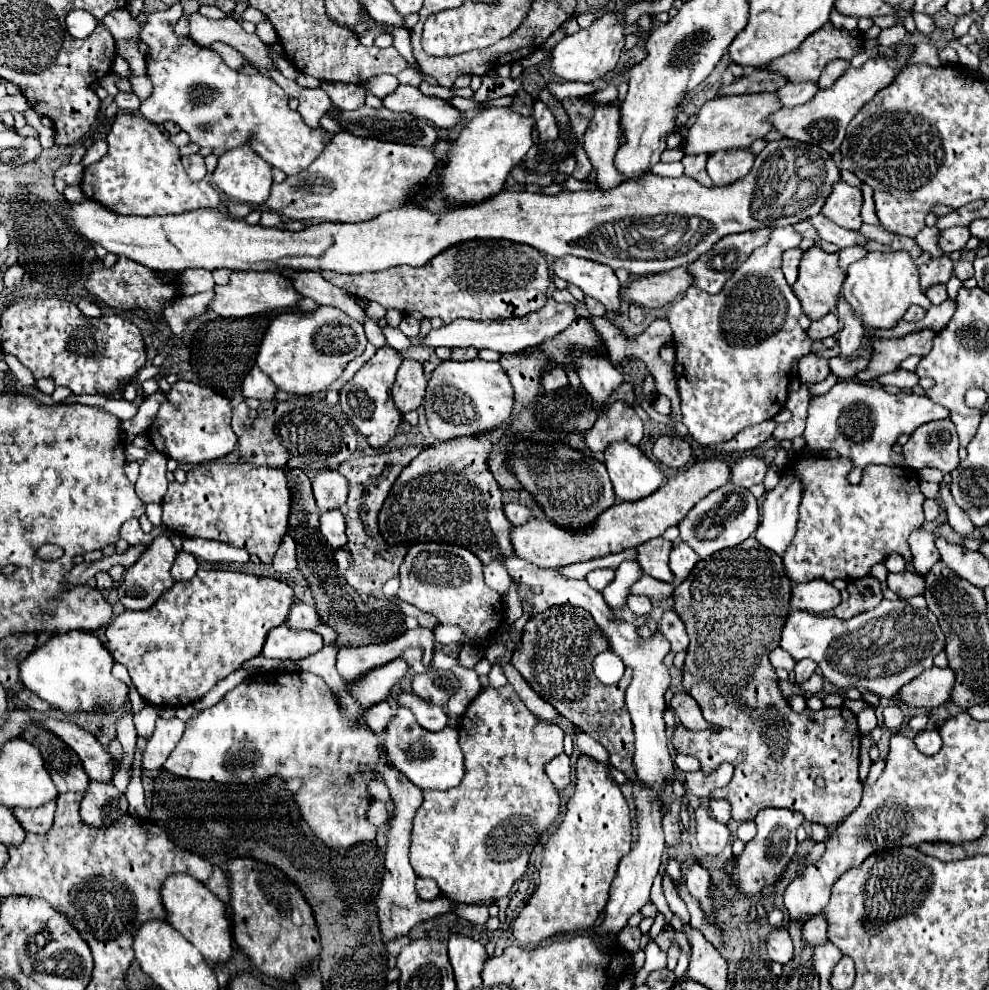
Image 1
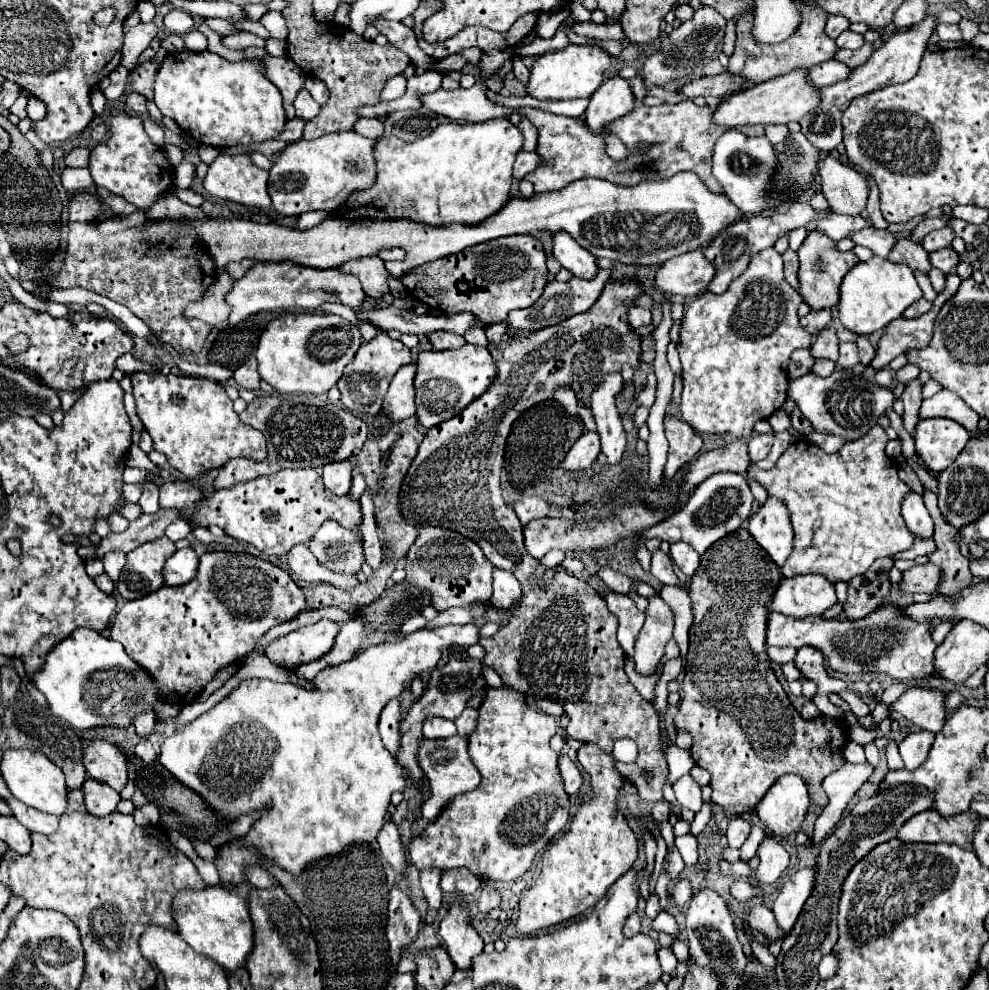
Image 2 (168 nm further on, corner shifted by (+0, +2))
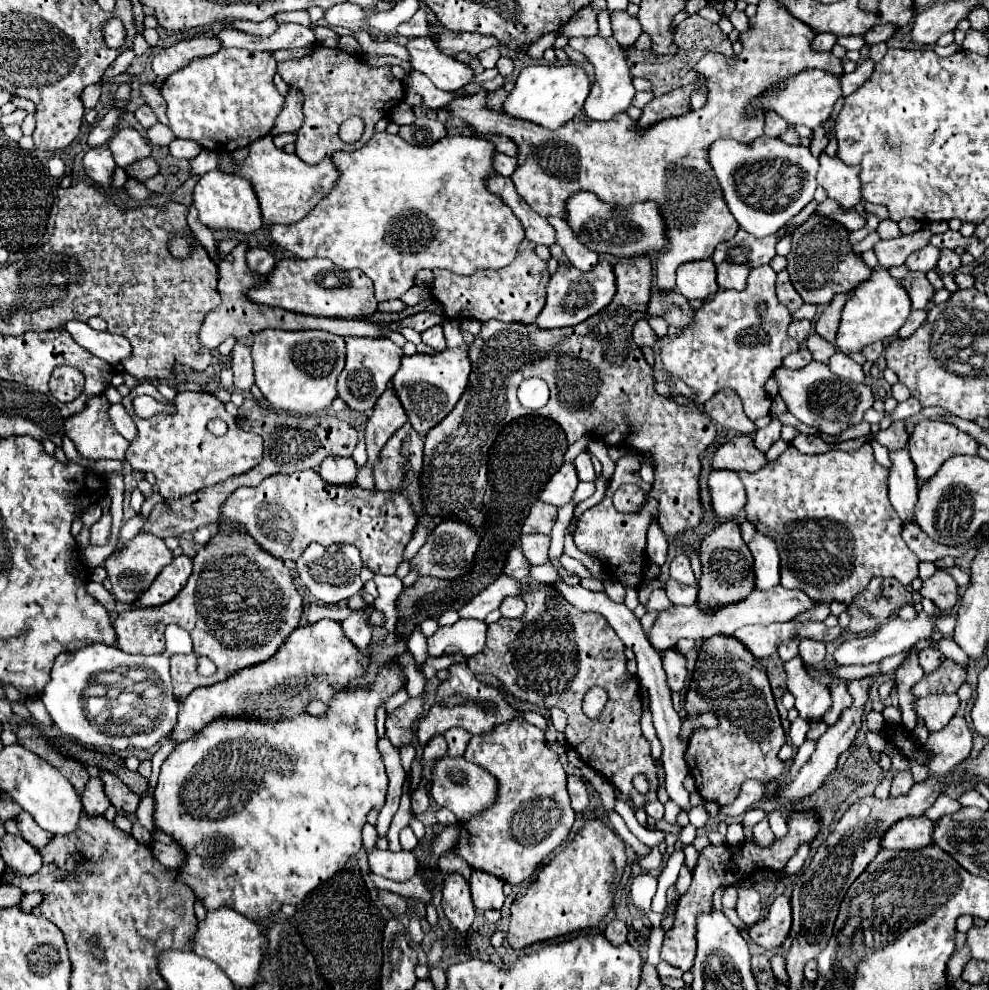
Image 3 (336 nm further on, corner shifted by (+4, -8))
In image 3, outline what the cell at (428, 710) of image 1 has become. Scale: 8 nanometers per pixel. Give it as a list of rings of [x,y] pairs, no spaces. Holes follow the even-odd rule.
[[[436,735],[434,739],[430,739],[430,743],[424,745],[424,761],[436,761],[440,757],[444,757],[448,753],[448,745],[444,735]]]

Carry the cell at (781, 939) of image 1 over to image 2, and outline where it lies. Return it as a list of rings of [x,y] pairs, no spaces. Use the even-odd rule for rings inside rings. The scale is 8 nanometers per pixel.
[[[754,905],[750,915],[748,915],[748,923],[754,929],[760,929],[762,933],[766,933],[770,937],[770,941],[776,941],[780,937],[784,937],[786,933],[782,933],[776,925],[774,925],[774,913],[772,909],[768,909],[766,905]]]

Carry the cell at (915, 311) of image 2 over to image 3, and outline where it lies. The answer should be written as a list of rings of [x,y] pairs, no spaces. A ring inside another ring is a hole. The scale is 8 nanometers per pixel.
[[[912,311],[910,317],[906,319],[906,323],[900,327],[898,337],[902,337],[902,339],[910,337],[910,335],[912,335],[924,321],[926,321],[926,311]]]

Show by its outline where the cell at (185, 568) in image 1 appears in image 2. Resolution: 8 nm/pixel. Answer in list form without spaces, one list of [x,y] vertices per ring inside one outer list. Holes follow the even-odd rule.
[[[192,547],[176,551],[172,557],[168,557],[162,569],[164,585],[176,587],[176,585],[188,583],[196,575],[196,567],[198,567],[198,555],[194,553]]]

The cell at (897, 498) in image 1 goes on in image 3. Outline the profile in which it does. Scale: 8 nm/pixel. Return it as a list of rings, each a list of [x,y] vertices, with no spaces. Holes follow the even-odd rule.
[[[864,443],[860,449],[856,451],[840,451],[838,447],[822,453],[822,455],[802,455],[798,449],[794,449],[792,445],[788,445],[788,449],[780,455],[780,459],[776,463],[770,463],[766,467],[762,467],[760,471],[756,473],[738,473],[744,487],[746,487],[746,495],[748,495],[748,501],[746,501],[746,517],[756,525],[758,531],[766,533],[768,537],[772,537],[778,545],[778,551],[780,551],[780,585],[786,587],[786,589],[802,589],[808,597],[812,599],[820,599],[824,603],[832,603],[832,601],[842,601],[846,605],[852,603],[854,595],[860,593],[868,581],[872,577],[896,577],[902,585],[910,585],[916,577],[918,577],[918,557],[910,551],[910,547],[906,547],[904,539],[902,539],[902,521],[898,519],[894,507],[890,505],[888,501],[888,471],[876,463],[874,459],[874,453],[872,453],[872,447],[870,443]]]

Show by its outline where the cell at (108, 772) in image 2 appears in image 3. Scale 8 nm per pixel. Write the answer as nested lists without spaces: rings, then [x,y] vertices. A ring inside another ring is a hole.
[[[100,771],[98,773],[98,779],[102,779],[104,783],[104,791],[110,799],[110,803],[118,809],[118,811],[124,811],[124,813],[134,813],[138,803],[140,803],[140,797],[136,793],[130,791],[128,785],[124,785],[114,773],[108,773],[108,771]]]

